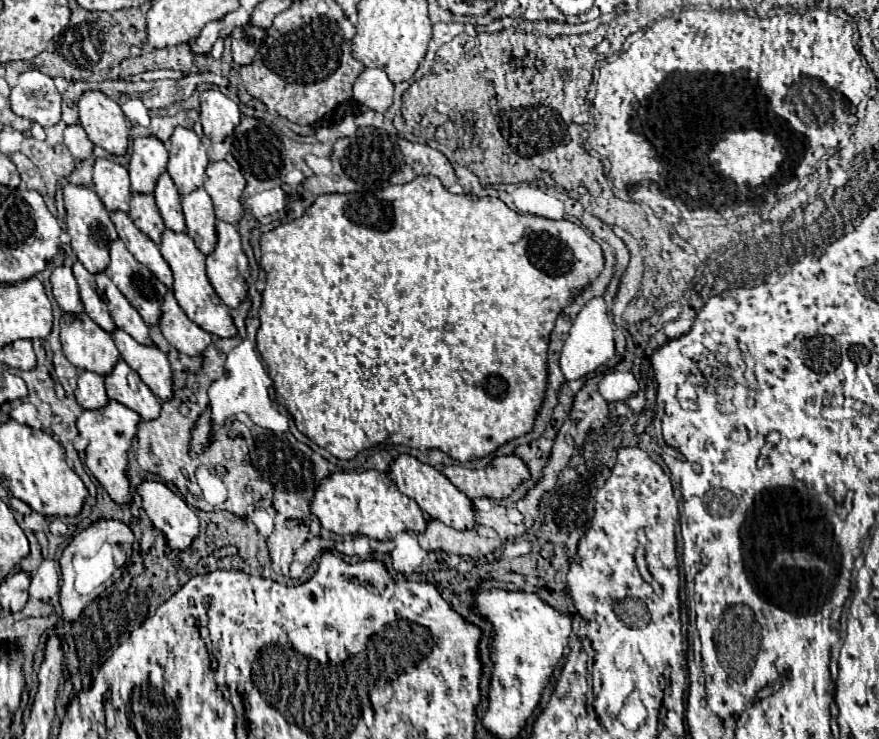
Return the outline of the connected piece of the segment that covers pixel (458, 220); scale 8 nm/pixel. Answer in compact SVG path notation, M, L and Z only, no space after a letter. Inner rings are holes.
M417 176L413 182L407 184L395 184L395 186L387 186L383 190L375 190L375 192L349 192L349 194L323 194L319 196L301 218L289 222L289 224L281 224L275 230L269 230L267 234L261 236L259 240L261 244L261 268L265 270L265 290L263 290L263 302L259 308L259 320L261 326L257 330L257 350L267 366L267 372L273 380L273 388L275 388L275 400L279 406L287 408L289 414L295 420L295 426L299 428L299 432L303 432L311 442L315 442L321 448L327 448L333 456L341 458L341 460L349 460L355 458L361 450L377 446L385 440L393 442L393 444L403 444L409 448L417 448L417 450L431 450L431 448L439 448L445 454L449 454L453 460L457 462L467 462L467 460L477 460L481 456L487 456L491 452L495 452L499 446L503 446L505 442L509 442L511 438L517 438L521 434L527 434L533 428L533 420L537 414L537 408L543 400L545 394L545 378L547 378L547 346L549 346L549 334L555 326L555 320L559 316L559 312L571 304L571 300L581 294L581 290L585 286L589 286L589 282L593 282L599 272L603 270L603 254L601 254L601 246L589 236L589 232L585 232L581 226L569 222L569 220L549 220L549 218L541 218L541 216L533 216L533 214L519 214L515 210L511 210L505 202L501 202L499 198L491 198L491 196L473 196L473 194L451 194L435 176Z

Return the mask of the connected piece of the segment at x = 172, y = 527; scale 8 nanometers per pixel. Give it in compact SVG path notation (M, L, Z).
M145 480L137 486L137 494L153 526L165 534L173 550L185 550L199 534L197 514L165 482Z

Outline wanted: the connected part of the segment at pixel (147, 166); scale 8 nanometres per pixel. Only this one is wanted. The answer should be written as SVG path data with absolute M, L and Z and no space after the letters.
M139 136L131 144L129 176L133 192L153 192L157 178L165 172L167 148L155 136Z

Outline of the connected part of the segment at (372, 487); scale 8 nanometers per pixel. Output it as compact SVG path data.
M365 470L365 472L331 472L323 478L319 484L319 490L315 492L315 498L311 500L311 512L319 518L321 526L335 534L363 534L375 540L393 540L399 532L423 532L425 530L425 518L421 508L415 504L415 500L401 494L395 486L395 482L385 474L377 470Z

